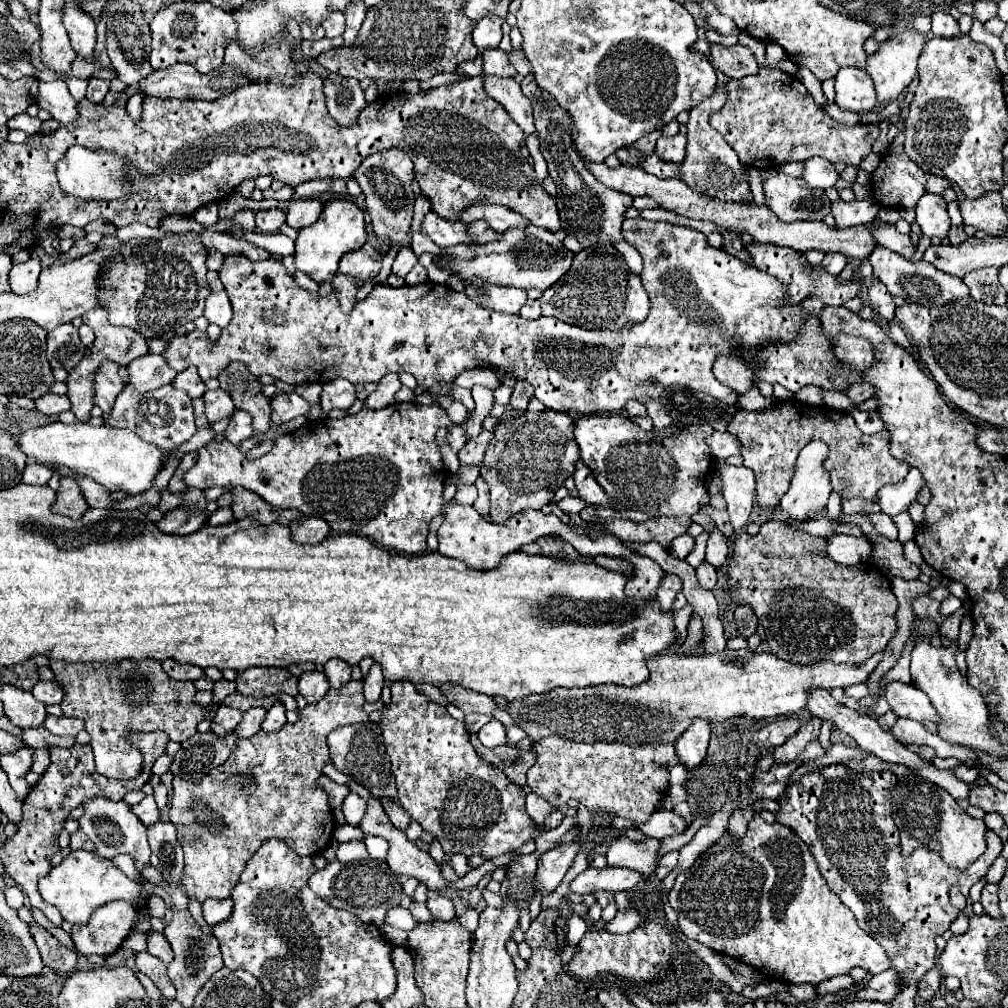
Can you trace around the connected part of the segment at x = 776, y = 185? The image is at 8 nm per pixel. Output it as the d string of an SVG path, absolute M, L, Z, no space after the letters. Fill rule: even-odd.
M784 171L774 173L764 181L766 205L784 223L792 221L822 221L832 203L820 189L810 189L802 179L790 177Z

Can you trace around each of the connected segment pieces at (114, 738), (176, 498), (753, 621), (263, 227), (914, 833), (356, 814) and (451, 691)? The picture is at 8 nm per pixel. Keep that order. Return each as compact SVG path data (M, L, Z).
M50 659L50 669L54 673L54 681L64 689L64 699L60 703L66 717L78 717L86 723L86 731L90 735L90 747L94 749L96 769L104 777L110 779L136 779L140 775L140 765L144 765L144 755L138 747L132 745L130 733L154 733L164 731L176 743L186 741L196 733L200 721L204 721L206 707L196 703L196 687L192 681L176 681L168 679L162 665L154 659L140 661L120 661L120 663L64 663L58 659Z
M164 489L162 491L162 501L160 501L160 509L162 511L170 511L170 509L174 509L174 507L178 507L180 505L180 493L170 493L168 489Z
M738 605L736 611L734 611L734 617L736 617L738 631L740 631L744 637L750 637L750 635L756 633L758 619L756 619L754 611L750 609L750 605Z
M268 209L268 211L256 211L256 229L260 233L274 233L280 229L280 225L286 221L286 215L282 209Z
M910 773L898 779L898 785L890 791L890 799L892 799L892 819L900 829L904 855L910 855L916 847L930 847L938 851L948 865L962 871L986 851L984 821L972 819L944 789Z
M350 793L344 803L342 803L342 811L344 811L344 817L350 825L358 825L364 817L364 811L366 811L366 801L356 795L356 793Z
M446 685L442 687L442 693L448 697L448 701L456 707L460 707L464 713L482 713L488 715L490 719L494 717L494 709L498 707L496 701L488 695L480 695L474 691L466 691L456 685Z

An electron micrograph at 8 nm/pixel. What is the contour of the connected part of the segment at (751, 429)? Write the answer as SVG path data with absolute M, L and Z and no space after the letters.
M786 401L780 405L766 407L762 411L738 409L728 425L728 433L740 439L742 443L740 455L744 457L744 465L750 467L756 475L756 501L762 511L774 511L780 505L780 497L790 487L792 467L798 459L800 449L814 439L828 443L830 455L824 461L824 469L830 473L832 489L840 495L842 501L862 497L866 501L876 503L880 487L902 481L910 471L908 463L894 459L890 455L888 429L882 429L880 433L874 435L864 435L856 427L852 415L848 415L846 411L836 411L826 405L806 407L798 401Z

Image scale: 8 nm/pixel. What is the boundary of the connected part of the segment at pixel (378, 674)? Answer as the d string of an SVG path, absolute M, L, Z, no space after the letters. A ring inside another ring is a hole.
M374 663L370 667L368 677L364 679L364 697L368 703L374 703L380 699L380 691L384 687L384 677L382 677L382 667L378 663Z

